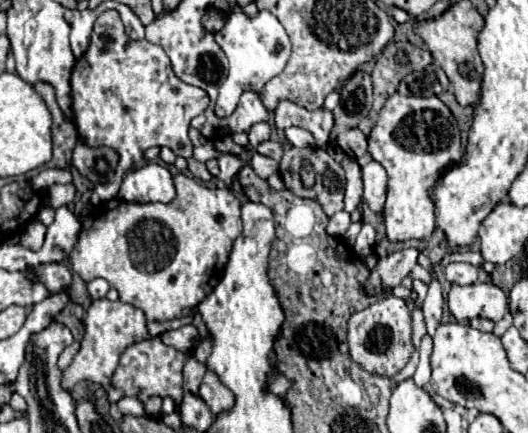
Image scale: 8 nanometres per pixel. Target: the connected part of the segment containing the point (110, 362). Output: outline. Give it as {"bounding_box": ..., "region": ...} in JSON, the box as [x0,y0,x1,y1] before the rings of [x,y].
{"bounding_box":[62,299,192,389],"region":[[[96,299],[92,301],[92,305],[86,311],[84,317],[84,339],[82,339],[82,347],[78,351],[78,355],[74,357],[74,361],[70,363],[68,369],[64,369],[62,381],[64,381],[64,389],[72,389],[78,381],[92,381],[92,383],[100,383],[106,385],[118,365],[118,355],[132,345],[134,341],[144,341],[150,337],[158,337],[164,331],[170,329],[178,329],[182,325],[192,323],[192,315],[182,317],[182,319],[174,319],[174,321],[164,321],[164,323],[148,323],[148,319],[144,317],[144,313],[128,303],[122,301],[108,301],[108,299]]]}

